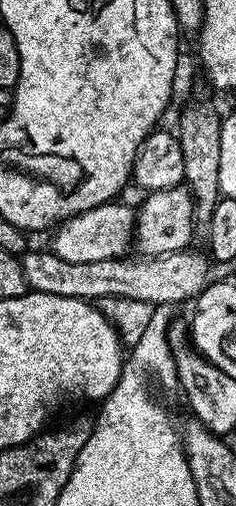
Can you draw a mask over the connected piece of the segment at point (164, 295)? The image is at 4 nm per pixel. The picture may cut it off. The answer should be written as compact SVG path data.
M187 248L178 252L171 252L163 257L139 257L136 260L130 256L116 257L114 259L102 259L99 262L68 262L58 258L50 250L25 251L20 258L23 266L23 274L28 282L29 289L40 293L58 294L59 297L78 297L89 302L94 302L102 297L126 297L146 302L153 306L158 304L179 305L184 300L191 301L199 296L207 287L209 259L205 253L192 252Z

